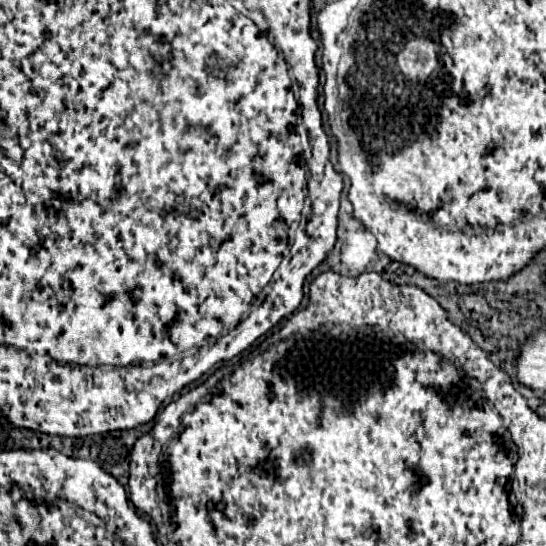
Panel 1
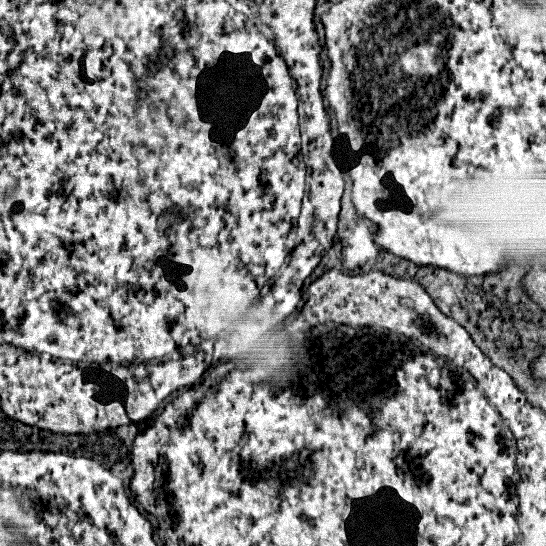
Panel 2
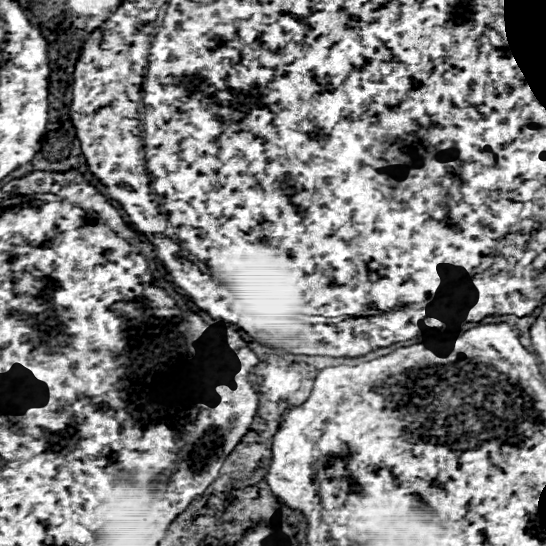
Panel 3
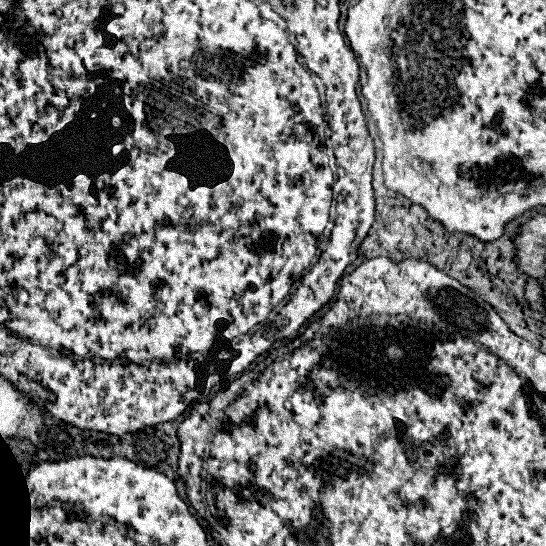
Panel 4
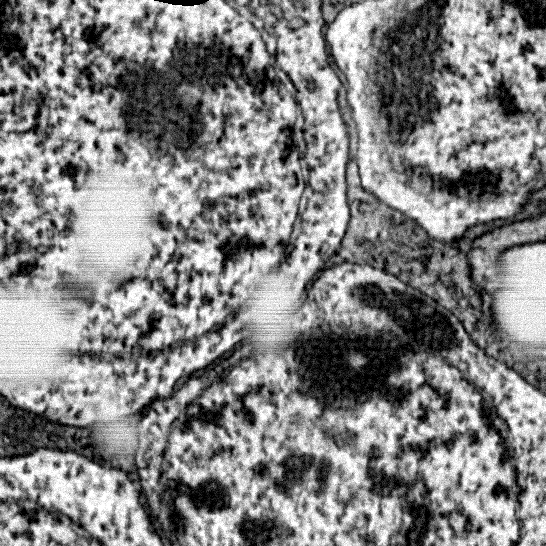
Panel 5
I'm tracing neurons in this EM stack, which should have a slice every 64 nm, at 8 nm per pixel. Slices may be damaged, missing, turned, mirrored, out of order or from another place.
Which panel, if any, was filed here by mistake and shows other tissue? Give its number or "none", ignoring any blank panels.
none

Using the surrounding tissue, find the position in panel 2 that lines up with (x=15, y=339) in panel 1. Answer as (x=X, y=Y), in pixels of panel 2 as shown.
(x=15, y=339)

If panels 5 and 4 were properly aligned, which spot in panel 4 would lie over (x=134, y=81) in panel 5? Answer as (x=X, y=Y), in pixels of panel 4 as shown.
(x=158, y=83)

